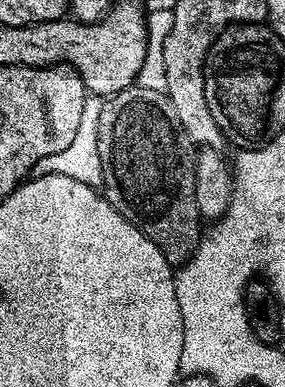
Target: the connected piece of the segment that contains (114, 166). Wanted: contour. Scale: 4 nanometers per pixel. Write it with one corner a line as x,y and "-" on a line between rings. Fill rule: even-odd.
132,86
102,101
99,121
93,127
93,148
102,168
101,188
109,203
129,222
133,222
165,254
172,266
182,266
194,256
201,239
201,217
194,194
196,149
173,110
166,92

